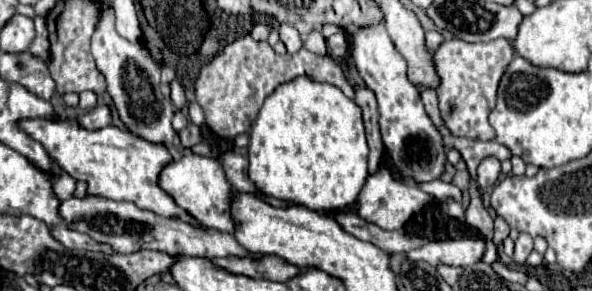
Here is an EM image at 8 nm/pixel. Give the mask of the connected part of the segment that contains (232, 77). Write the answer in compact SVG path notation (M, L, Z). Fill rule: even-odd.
M245 35L241 39L235 39L233 43L227 43L225 49L207 63L195 83L195 95L197 103L201 105L205 113L205 125L225 139L235 139L239 133L247 133L265 101L267 95L275 91L277 85L287 83L299 75L313 77L317 81L327 81L337 85L347 97L355 97L353 87L345 79L343 69L337 65L337 61L327 55L317 55L301 47L297 53L285 53L277 55L273 47L267 41L255 41L251 35Z

